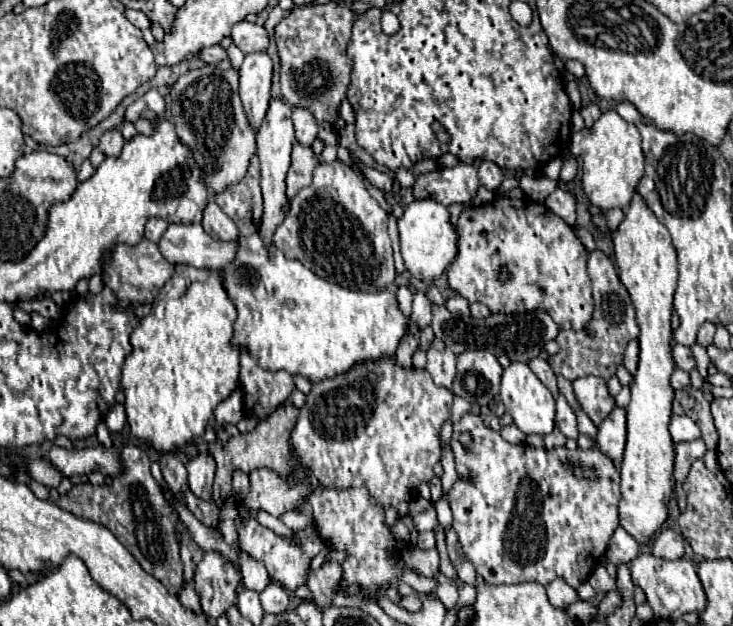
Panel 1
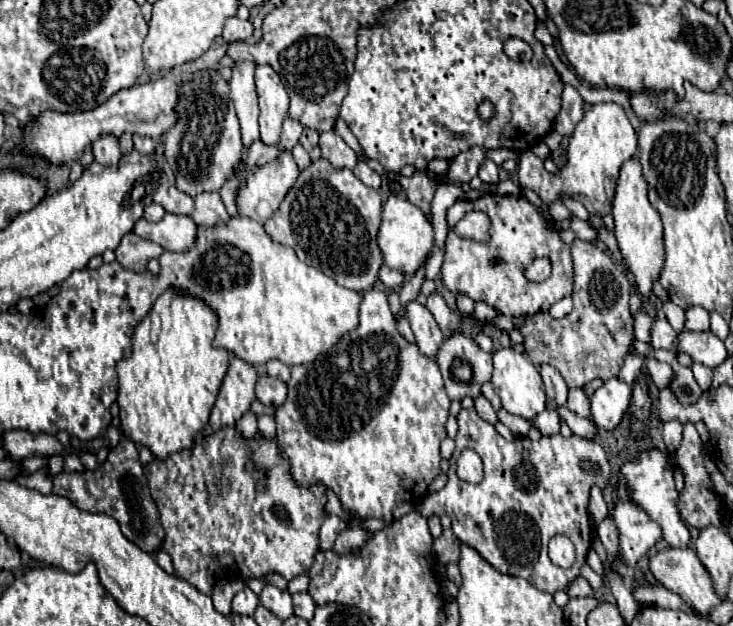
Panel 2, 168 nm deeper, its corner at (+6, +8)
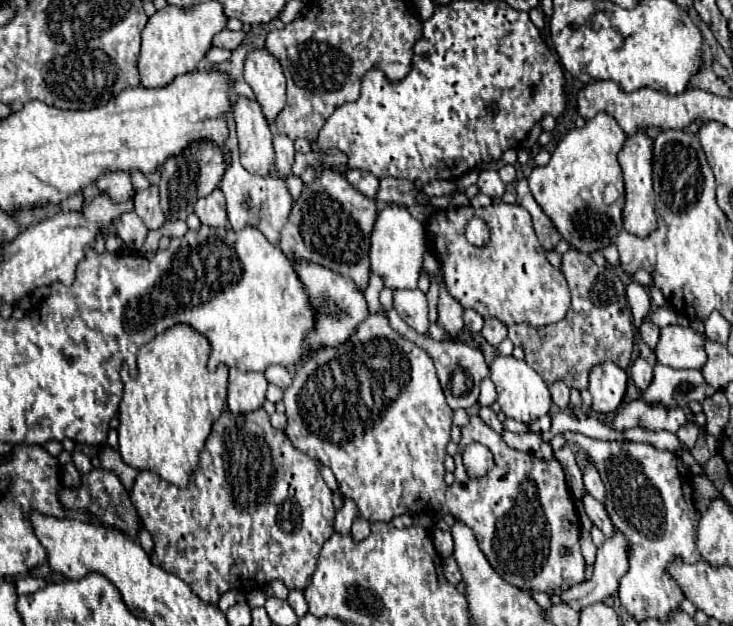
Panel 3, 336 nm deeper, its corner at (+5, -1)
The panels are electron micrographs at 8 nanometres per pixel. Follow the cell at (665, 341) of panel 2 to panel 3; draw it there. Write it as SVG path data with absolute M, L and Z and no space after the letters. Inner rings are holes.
M645 319L645 321L643 321L643 325L641 325L641 329L639 329L641 339L643 339L651 349L655 349L655 347L657 347L659 333L661 333L661 329L659 329L657 325L653 325L649 319Z

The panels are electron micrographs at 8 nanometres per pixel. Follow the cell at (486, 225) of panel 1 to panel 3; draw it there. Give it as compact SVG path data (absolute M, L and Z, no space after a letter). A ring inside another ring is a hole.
M489 205L489 207L457 207L457 209L439 209L431 215L429 219L429 243L433 243L433 253L439 259L443 275L445 275L445 285L447 291L465 307L465 309L475 309L477 313L481 313L481 317L489 319L495 317L499 321L503 321L505 325L513 325L513 323L529 323L529 325L549 325L549 323L557 323L565 317L565 313L569 311L571 305L571 297L569 297L569 289L567 289L567 281L561 275L561 271L557 271L547 257L543 255L543 249L539 247L539 241L535 237L533 231L533 223L531 223L531 215L521 207L521 205ZM479 215L483 217L489 227L493 229L493 247L485 247L485 249L477 249L473 245L469 245L465 241L463 235L463 227L465 223L473 217Z

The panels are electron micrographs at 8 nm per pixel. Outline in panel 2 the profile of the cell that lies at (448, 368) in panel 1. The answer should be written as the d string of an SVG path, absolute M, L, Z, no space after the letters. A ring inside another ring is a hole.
M412 300L406 304L406 318L412 326L420 352L426 354L428 358L434 358L444 340L444 334L440 332L434 316L418 300Z

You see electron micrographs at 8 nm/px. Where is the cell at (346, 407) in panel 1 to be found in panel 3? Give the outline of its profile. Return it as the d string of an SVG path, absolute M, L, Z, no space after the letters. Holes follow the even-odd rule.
M369 313L367 319L359 323L357 331L345 343L341 343L337 347L321 347L307 361L303 361L297 367L295 375L293 375L293 383L285 389L283 403L285 403L285 415L287 415L285 435L289 437L291 445L295 449L299 449L301 453L309 455L313 461L317 461L321 465L327 465L333 471L333 475L337 477L341 493L357 503L359 517L365 517L369 523L377 523L377 521L389 523L393 517L399 517L403 513L409 513L409 515L433 513L433 511L437 511L441 507L441 501L445 499L445 489L447 489L447 485L443 481L443 475L445 475L443 461L445 461L445 455L447 455L445 447L451 441L449 431L451 431L453 411L449 409L449 405L447 405L447 401L443 397L443 391L441 391L441 385L437 381L431 357L421 347L417 347L415 343L405 341L401 335L397 335L389 327L387 313Z

